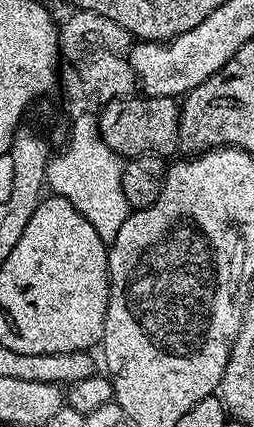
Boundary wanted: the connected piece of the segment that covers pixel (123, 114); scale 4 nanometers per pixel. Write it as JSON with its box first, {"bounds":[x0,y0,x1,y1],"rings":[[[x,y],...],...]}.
{"bounds":[97,97,179,159],"rings":[[[122,97],[101,107],[102,114],[97,115],[98,127],[104,144],[117,150],[123,159],[134,158],[137,154],[167,156],[178,150],[179,109],[179,103],[173,98]]]}

